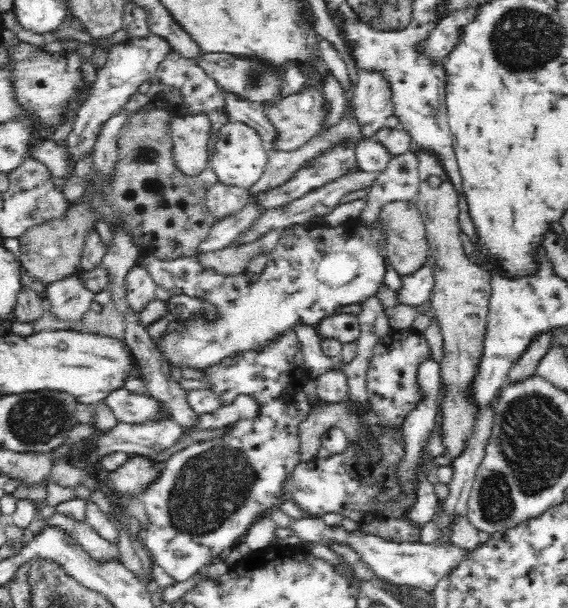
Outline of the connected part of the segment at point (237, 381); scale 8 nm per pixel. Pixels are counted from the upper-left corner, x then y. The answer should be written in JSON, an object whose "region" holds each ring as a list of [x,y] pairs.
{"region":[[[294,330],[283,333],[273,344],[260,351],[247,351],[222,360],[218,365],[204,370],[204,380],[211,384],[210,391],[228,405],[240,395],[252,395],[260,404],[258,417],[241,419],[221,436],[203,442],[194,442],[172,454],[161,464],[160,474],[146,485],[140,495],[149,523],[143,533],[145,545],[153,565],[160,565],[176,582],[184,582],[214,563],[224,549],[237,544],[249,526],[265,516],[287,496],[283,482],[290,479],[293,469],[300,463],[298,425],[311,411],[304,386],[309,381],[304,369],[303,353]]]}

